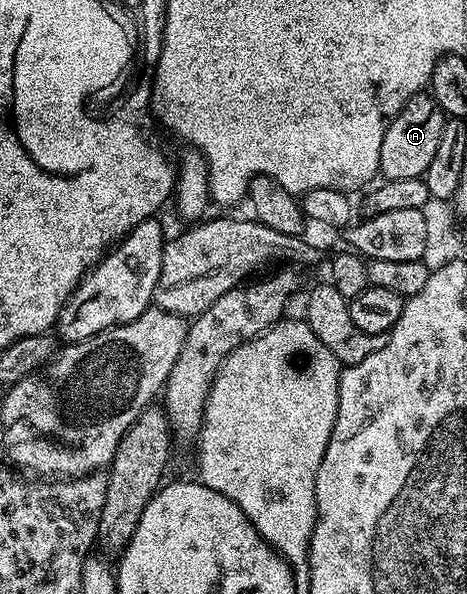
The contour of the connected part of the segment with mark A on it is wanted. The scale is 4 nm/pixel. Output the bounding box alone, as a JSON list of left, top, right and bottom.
[379,91,446,181]

